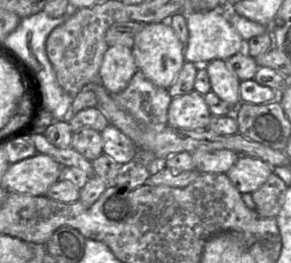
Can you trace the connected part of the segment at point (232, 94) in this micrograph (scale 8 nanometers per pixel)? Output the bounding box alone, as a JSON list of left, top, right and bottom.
[206,60,242,109]

